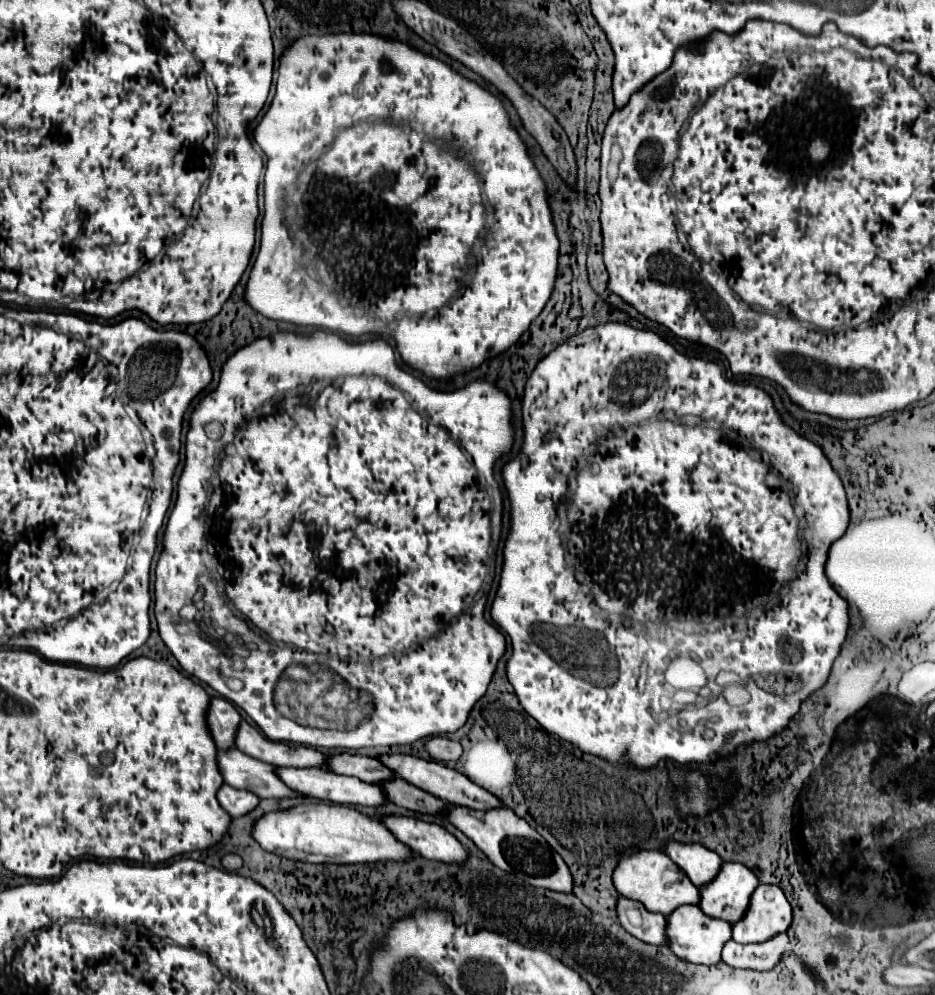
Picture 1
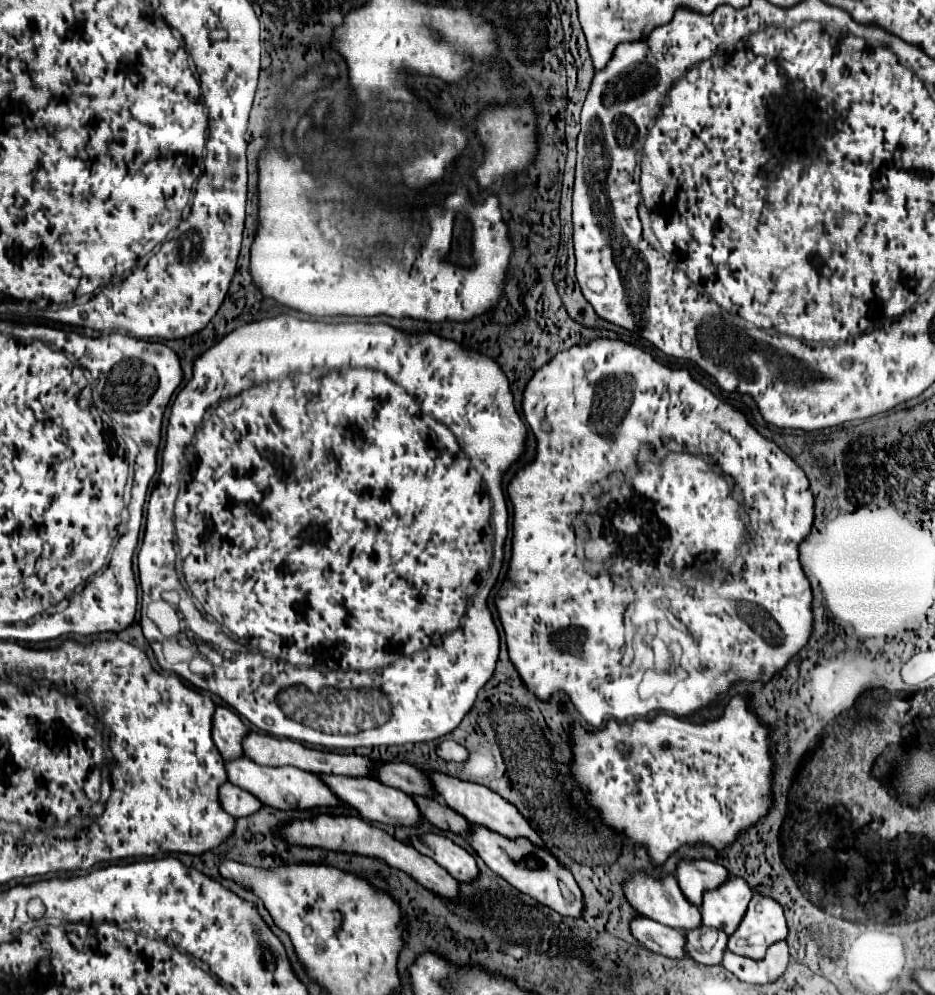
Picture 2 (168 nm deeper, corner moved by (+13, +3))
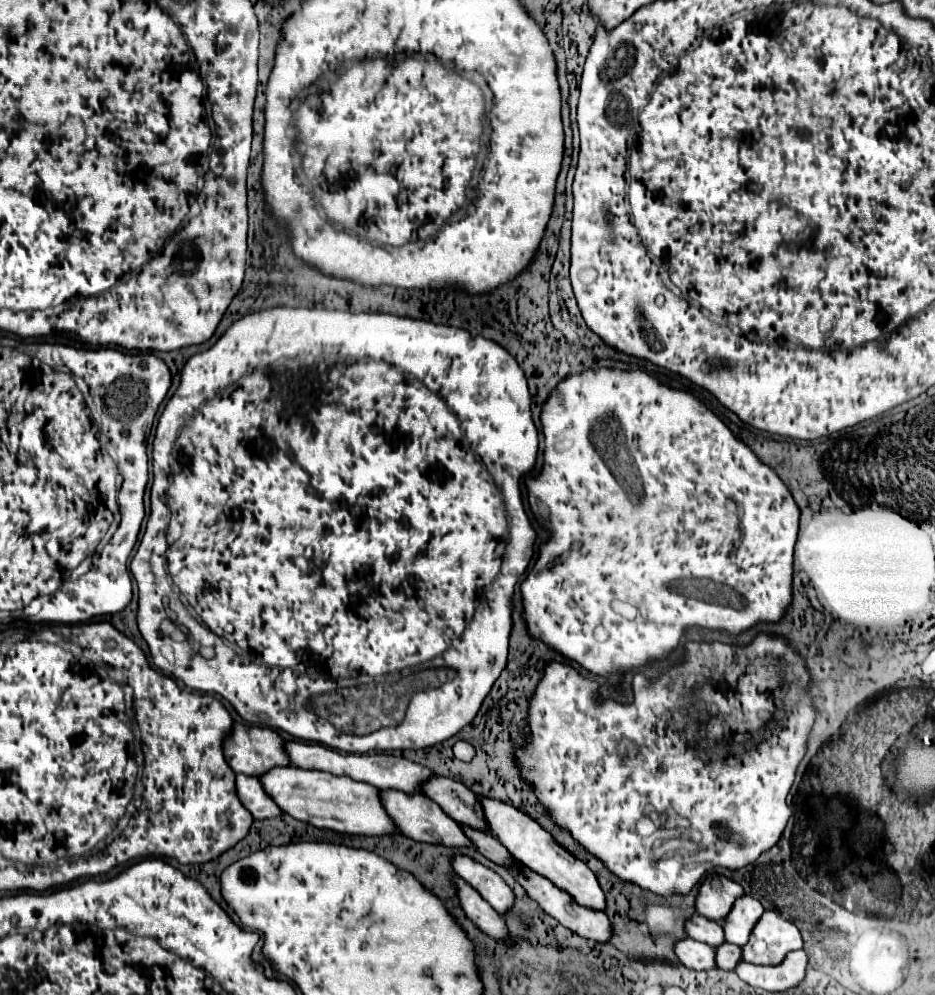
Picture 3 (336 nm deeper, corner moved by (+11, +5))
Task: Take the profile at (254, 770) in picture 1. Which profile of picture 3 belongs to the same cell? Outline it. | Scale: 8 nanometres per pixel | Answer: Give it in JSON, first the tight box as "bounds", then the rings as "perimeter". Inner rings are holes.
{"bounds":[259,765,397,835],"perimeter":[[[291,765],[267,771],[265,775],[259,775],[259,781],[283,813],[315,827],[349,835],[385,835],[397,829],[379,801],[379,789],[373,785],[369,787],[369,783],[359,783],[351,777],[337,777],[325,771],[307,771]]]}

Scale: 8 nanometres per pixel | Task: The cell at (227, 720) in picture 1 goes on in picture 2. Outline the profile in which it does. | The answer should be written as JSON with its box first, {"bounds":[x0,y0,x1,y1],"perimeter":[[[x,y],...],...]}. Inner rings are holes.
{"bounds":[213,707,249,761],"perimeter":[[[217,707],[213,717],[213,741],[225,761],[243,757],[243,739],[249,729],[245,723],[227,707]]]}

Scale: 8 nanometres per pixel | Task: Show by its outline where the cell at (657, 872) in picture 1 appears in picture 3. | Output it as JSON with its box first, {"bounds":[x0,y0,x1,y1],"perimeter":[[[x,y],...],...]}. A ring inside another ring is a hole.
{"bounds":[685,915,725,947],"perimeter":[[[693,915],[693,919],[689,919],[689,925],[685,925],[685,933],[711,947],[717,947],[725,941],[721,925],[717,921],[705,919],[703,915]]]}

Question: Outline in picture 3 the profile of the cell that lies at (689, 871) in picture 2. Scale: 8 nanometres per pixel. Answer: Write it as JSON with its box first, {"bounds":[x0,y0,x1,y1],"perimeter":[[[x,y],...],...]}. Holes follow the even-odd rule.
{"bounds":[697,875,743,923],"perimeter":[[[709,875],[697,893],[697,913],[719,923],[741,895],[743,887],[733,879],[725,875]]]}

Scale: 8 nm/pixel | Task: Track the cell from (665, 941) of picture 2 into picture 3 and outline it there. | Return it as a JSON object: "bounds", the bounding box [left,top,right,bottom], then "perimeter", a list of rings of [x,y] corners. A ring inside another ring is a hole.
{"bounds":[673,937,715,971],"perimeter":[[[685,937],[685,939],[679,939],[673,949],[675,949],[677,959],[689,969],[703,971],[703,969],[715,967],[713,947],[709,947],[705,943],[699,943],[699,941],[691,939],[691,937]]]}

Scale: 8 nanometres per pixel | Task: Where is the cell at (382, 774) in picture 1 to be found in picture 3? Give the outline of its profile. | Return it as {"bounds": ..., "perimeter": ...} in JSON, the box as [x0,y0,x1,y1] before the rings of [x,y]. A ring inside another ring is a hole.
{"bounds":[421,775,487,831],"perimeter":[[[433,775],[433,779],[429,779],[425,787],[421,787],[421,793],[433,799],[457,823],[487,831],[487,823],[481,815],[483,809],[479,805],[479,799],[463,783]]]}

